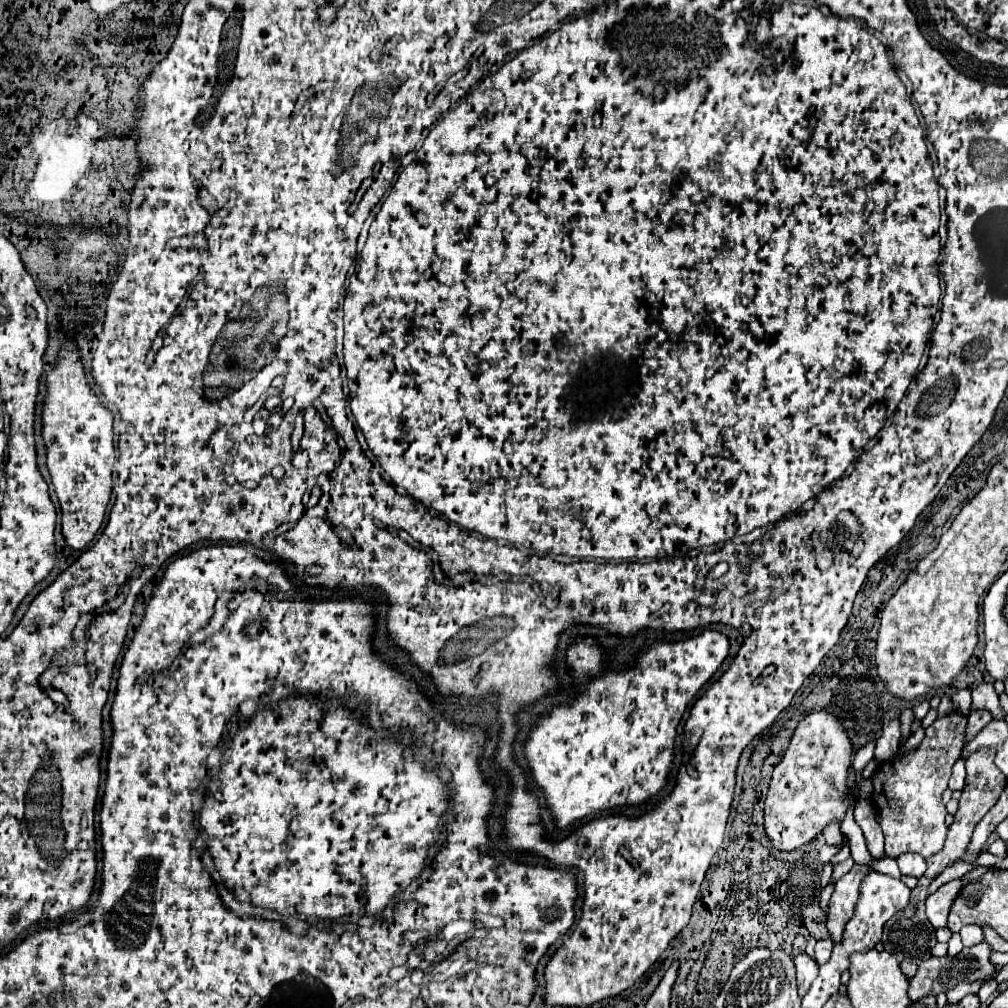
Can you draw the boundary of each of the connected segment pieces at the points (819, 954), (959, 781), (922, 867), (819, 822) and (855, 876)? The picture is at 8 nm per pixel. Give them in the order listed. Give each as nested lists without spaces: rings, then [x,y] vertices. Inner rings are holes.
[[[827,938],[827,940],[819,940],[817,946],[815,946],[815,960],[819,964],[825,964],[831,956],[831,948],[833,948],[833,942]]]
[[[959,758],[953,766],[953,774],[949,778],[949,788],[951,790],[961,790],[963,782],[965,782],[965,766],[963,766],[963,760]]]
[[[905,852],[905,854],[897,856],[897,864],[901,868],[901,874],[911,874],[911,876],[917,876],[917,878],[921,878],[927,870],[927,862],[921,854]]]
[[[815,712],[799,722],[783,760],[775,766],[765,798],[765,832],[777,850],[795,850],[813,840],[831,820],[843,820],[851,802],[845,802],[847,770],[851,766],[851,742],[833,714]]]
[[[855,864],[843,878],[837,880],[835,884],[835,892],[831,896],[829,902],[829,910],[827,910],[827,928],[829,934],[835,942],[841,940],[843,934],[843,926],[847,924],[847,918],[853,916],[855,912],[855,904],[859,900],[859,886],[861,880],[871,872],[873,868],[867,864]]]

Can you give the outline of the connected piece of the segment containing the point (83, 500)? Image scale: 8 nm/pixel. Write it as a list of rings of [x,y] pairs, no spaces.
[[[65,344],[55,370],[47,374],[43,440],[47,446],[47,468],[63,512],[63,536],[75,550],[85,548],[93,540],[111,498],[111,470],[115,462],[111,424],[113,414],[99,404],[87,386],[77,348]]]

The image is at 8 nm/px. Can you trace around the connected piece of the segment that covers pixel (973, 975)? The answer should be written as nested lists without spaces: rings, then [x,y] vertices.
[[[985,940],[981,944],[977,944],[977,946],[963,948],[953,958],[951,956],[943,956],[943,958],[931,956],[929,960],[925,960],[919,966],[917,974],[911,978],[909,998],[919,1000],[919,998],[925,998],[929,994],[941,994],[941,992],[947,992],[947,990],[955,988],[959,982],[965,982],[965,980],[981,980],[981,982],[985,982],[987,978],[995,976],[995,970],[997,970],[997,964],[991,962],[991,946]]]

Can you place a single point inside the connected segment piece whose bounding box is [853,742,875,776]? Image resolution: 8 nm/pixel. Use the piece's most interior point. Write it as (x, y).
(863, 757)

